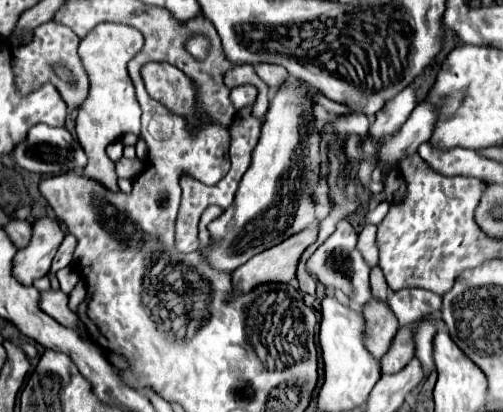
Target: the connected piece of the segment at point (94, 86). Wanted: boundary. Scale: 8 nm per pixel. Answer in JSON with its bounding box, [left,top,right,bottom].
[77,23,143,191]

